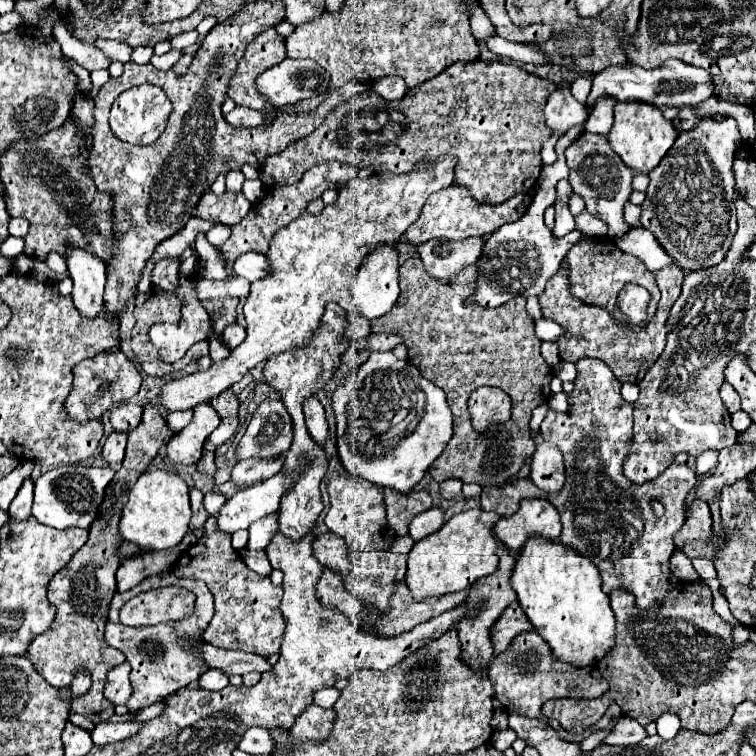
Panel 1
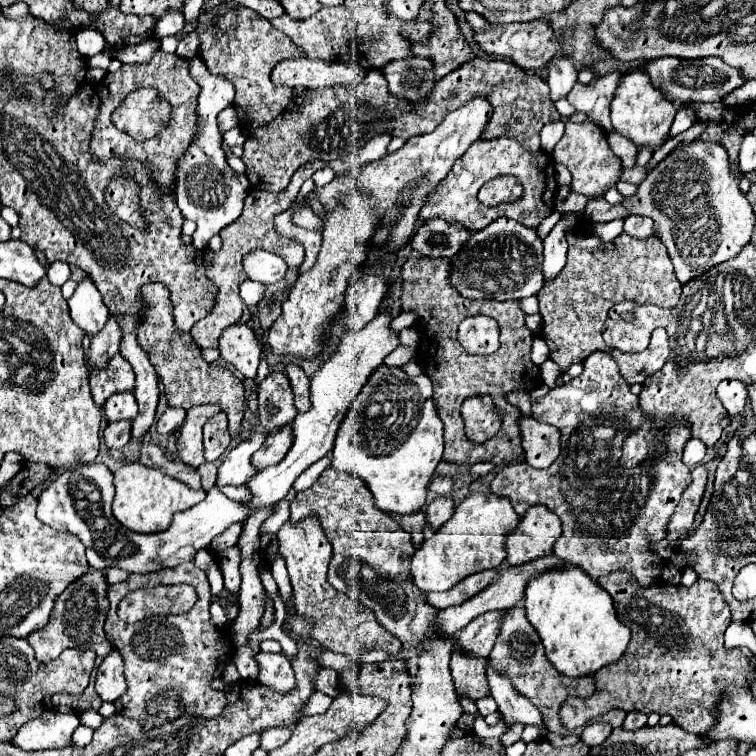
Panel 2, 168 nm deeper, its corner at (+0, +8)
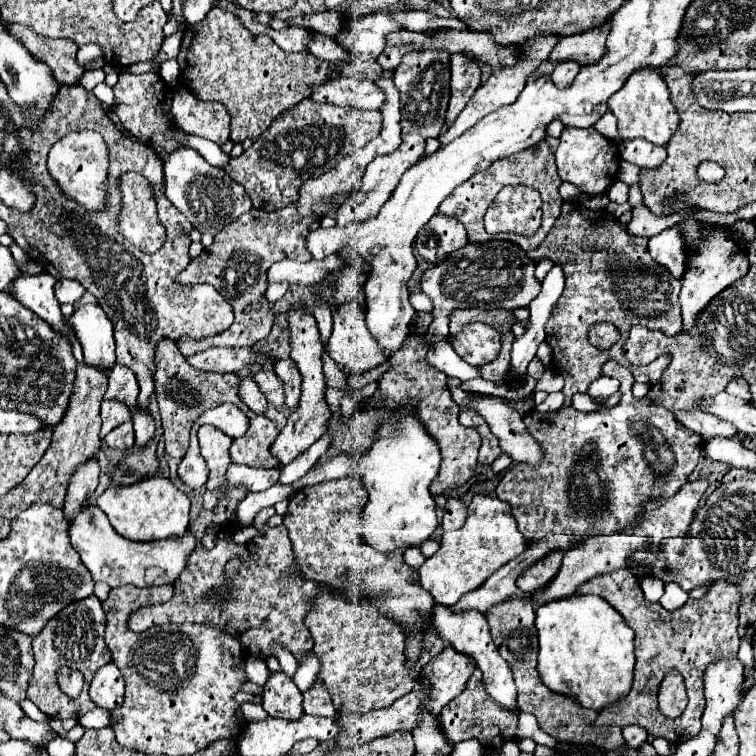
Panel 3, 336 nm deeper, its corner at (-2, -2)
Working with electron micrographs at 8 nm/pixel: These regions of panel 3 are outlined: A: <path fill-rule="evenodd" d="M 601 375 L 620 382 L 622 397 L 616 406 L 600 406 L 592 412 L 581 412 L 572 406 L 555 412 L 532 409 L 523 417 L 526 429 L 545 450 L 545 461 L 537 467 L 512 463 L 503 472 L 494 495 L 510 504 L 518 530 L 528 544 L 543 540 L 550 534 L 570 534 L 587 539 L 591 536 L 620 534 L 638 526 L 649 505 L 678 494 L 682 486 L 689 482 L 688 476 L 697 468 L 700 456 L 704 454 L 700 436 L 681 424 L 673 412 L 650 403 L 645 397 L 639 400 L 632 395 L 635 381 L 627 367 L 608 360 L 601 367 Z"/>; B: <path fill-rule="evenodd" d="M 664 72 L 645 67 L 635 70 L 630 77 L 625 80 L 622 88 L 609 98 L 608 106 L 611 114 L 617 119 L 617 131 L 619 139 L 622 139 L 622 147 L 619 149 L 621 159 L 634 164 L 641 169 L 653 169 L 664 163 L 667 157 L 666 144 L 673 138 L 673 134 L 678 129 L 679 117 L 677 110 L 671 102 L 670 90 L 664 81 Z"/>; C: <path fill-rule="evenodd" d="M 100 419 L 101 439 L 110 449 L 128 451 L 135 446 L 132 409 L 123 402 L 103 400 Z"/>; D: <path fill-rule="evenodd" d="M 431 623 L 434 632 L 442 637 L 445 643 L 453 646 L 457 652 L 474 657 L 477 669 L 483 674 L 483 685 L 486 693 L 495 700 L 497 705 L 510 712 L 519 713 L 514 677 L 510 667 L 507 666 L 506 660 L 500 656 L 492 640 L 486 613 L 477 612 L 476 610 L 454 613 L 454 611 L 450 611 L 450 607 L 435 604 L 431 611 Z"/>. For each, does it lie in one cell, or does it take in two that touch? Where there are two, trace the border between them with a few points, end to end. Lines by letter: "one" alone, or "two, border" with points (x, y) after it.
A: one
B: two, border (623, 141), (640, 138), (664, 146)
C: two, border (130, 421), (124, 421), (117, 425), (103, 439)
D: one

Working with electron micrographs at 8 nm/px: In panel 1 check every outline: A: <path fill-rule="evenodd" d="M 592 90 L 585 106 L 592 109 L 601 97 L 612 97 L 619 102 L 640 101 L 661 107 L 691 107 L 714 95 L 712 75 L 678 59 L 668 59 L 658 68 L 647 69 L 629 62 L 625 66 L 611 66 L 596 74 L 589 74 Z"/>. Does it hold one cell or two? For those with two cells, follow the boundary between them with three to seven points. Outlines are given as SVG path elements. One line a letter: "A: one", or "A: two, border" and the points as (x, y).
A: one

